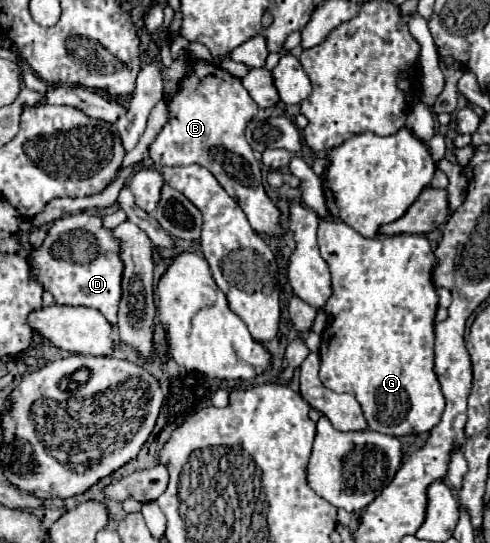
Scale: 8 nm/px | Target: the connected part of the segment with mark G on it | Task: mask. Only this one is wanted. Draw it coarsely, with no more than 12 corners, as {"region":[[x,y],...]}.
{"region":[[320,222],[320,380],[430,432],[438,264],[422,234]]}

